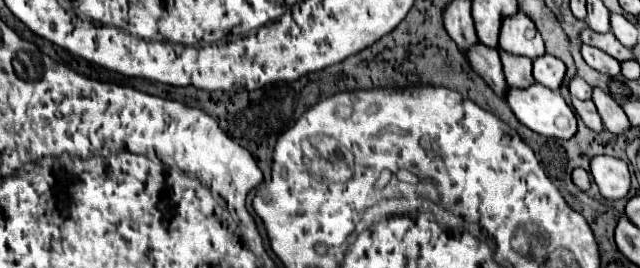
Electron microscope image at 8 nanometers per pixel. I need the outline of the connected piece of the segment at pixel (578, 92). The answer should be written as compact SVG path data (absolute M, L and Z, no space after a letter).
M575 76L575 78L571 80L569 90L571 90L571 96L575 96L575 98L579 98L579 100L589 100L591 94L593 94L593 88L591 88L585 80L581 80L579 76Z

